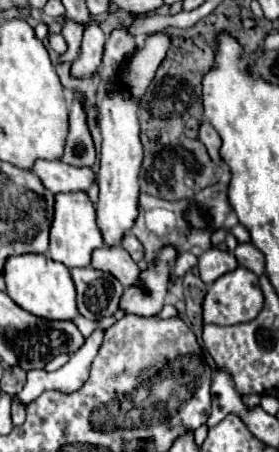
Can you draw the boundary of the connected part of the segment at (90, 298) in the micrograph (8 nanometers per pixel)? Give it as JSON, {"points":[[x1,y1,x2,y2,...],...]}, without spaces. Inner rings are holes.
{"points":[[87,267,71,269,71,277,77,287,77,309,83,317,99,321,119,311,125,287,111,273]]}

